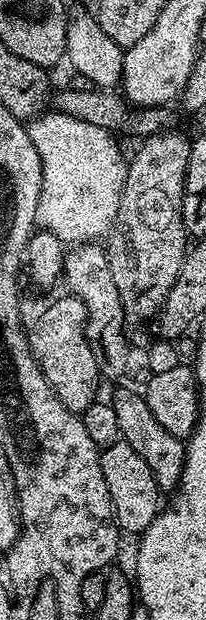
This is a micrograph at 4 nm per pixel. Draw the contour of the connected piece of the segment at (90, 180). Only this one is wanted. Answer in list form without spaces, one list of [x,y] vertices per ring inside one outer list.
[[[55,109],[31,120],[27,129],[42,161],[37,224],[54,232],[66,245],[103,240],[112,230],[124,188],[126,155],[124,159],[116,144],[117,136],[98,125],[90,125],[90,121],[80,121]]]

